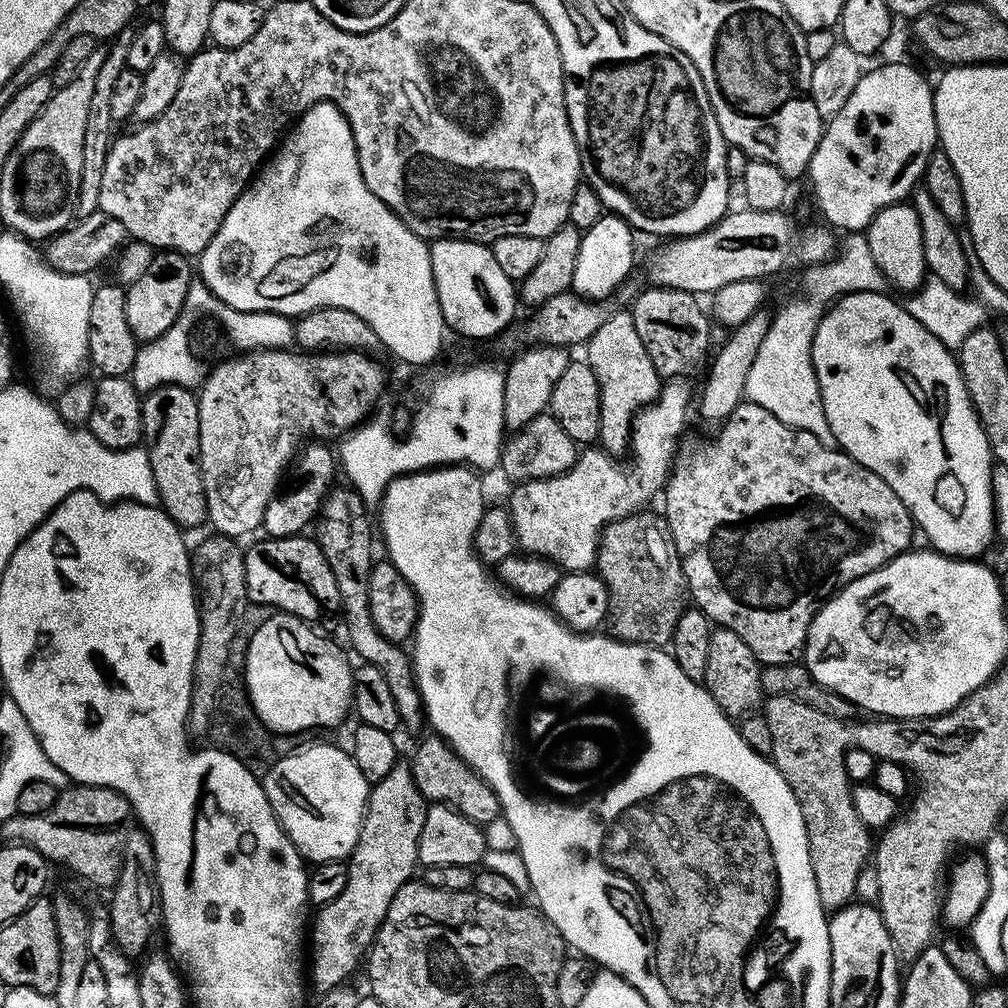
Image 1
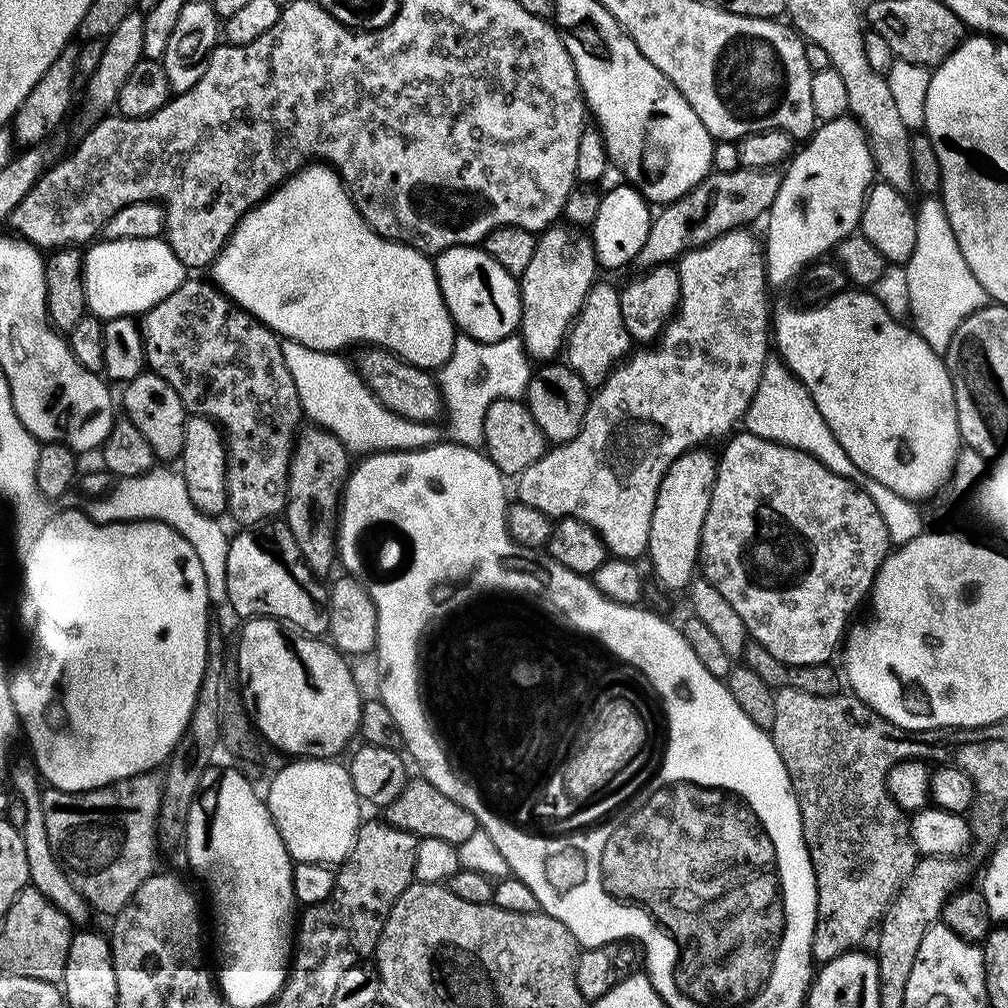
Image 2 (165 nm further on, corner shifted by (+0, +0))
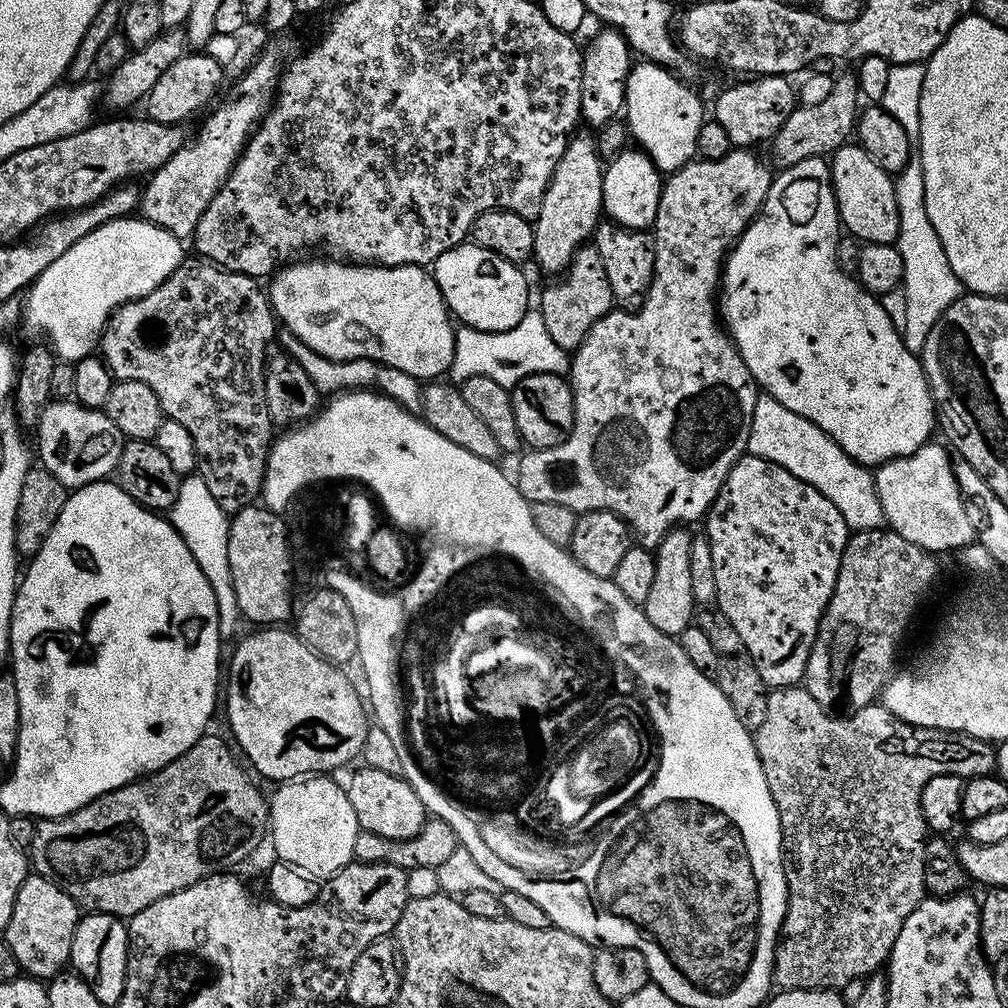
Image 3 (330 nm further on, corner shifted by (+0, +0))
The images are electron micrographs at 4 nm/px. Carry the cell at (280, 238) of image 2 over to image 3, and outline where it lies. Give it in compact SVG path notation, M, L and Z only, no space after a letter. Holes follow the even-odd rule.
M300 260L289 262L279 269L271 277L267 285L266 295L272 305L273 312L276 313L276 319L287 331L294 333L298 339L310 350L322 354L331 360L375 360L377 364L385 364L388 368L402 370L410 374L418 382L432 382L449 371L452 367L454 358L454 342L456 334L454 331L454 320L448 311L448 304L444 300L444 295L440 293L440 287L436 284L436 277L431 271L425 270L419 264L403 264L387 268L385 264L373 264L371 262L345 262L340 260Z

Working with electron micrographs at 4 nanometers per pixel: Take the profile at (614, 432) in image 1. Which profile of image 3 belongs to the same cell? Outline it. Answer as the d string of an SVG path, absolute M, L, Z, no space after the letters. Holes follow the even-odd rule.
M595 246L579 248L562 275L553 280L556 281L546 285L540 296L538 311L550 338L554 338L555 344L562 346L564 352L571 354L582 346L582 342L590 334L590 326L594 326L598 318L613 311L610 281L606 279L606 270Z

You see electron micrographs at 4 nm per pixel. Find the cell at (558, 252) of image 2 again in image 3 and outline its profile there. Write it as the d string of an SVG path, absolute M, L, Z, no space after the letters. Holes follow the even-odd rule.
M573 135L569 140L554 174L544 191L542 210L538 210L532 233L534 246L532 254L535 263L540 263L544 272L563 273L579 248L585 247L593 239L597 224L601 223L604 212L602 182L604 168L596 150L596 141L590 135Z

